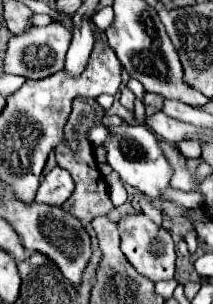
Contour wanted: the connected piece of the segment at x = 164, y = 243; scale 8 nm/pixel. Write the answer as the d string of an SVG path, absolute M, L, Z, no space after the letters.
M134 214L134 216L126 216L120 222L120 230L122 230L122 252L126 254L126 260L148 280L152 280L154 284L160 280L172 280L174 278L174 262L176 262L176 246L174 240L170 236L168 230L156 226L148 216L144 214Z

